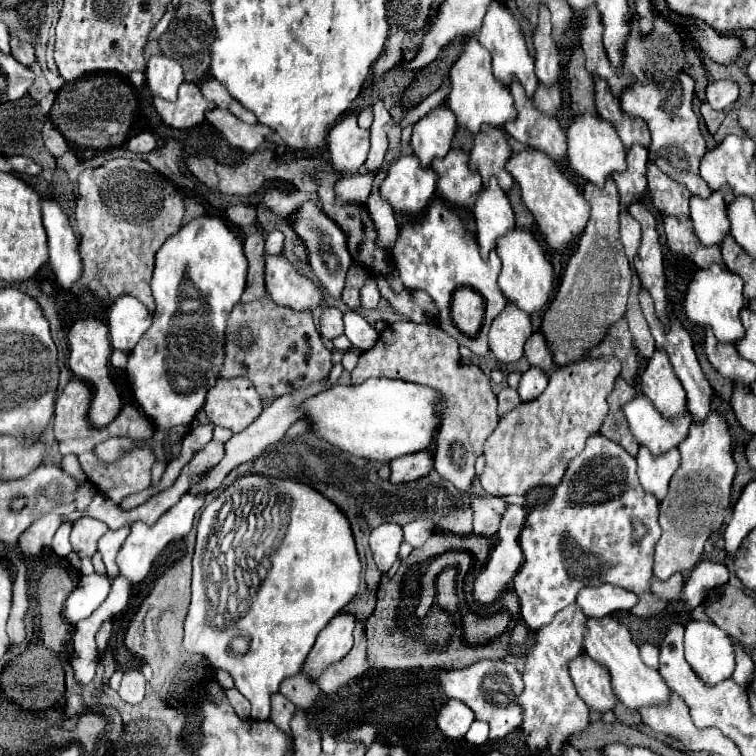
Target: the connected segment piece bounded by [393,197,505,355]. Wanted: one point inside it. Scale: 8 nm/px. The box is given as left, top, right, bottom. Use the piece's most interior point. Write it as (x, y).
(436, 253)

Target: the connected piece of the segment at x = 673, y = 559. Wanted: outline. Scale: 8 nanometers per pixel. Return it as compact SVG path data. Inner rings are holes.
M715 409L701 423L693 423L689 435L679 443L681 465L673 473L669 493L661 501L661 527L663 535L655 547L653 575L667 581L673 573L691 571L701 555L707 539L721 527L727 507L731 505L731 485L735 477L735 461L731 455L731 435L727 419ZM681 497L681 499L679 499ZM709 523L717 523L709 525Z

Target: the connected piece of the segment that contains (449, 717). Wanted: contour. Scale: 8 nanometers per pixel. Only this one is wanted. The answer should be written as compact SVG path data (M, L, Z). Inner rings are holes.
M445 701L437 713L437 725L449 739L463 739L473 719L473 711L461 701Z

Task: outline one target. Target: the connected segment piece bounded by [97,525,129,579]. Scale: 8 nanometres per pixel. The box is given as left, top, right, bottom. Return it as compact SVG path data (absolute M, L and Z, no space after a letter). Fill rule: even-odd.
M125 525L123 529L117 529L117 531L107 531L107 537L101 537L101 539L99 539L97 551L99 551L101 557L103 557L103 563L105 563L105 569L107 569L109 579L115 579L115 577L119 575L117 563L115 563L115 555L117 555L117 551L121 549L127 533L129 533L129 525Z

